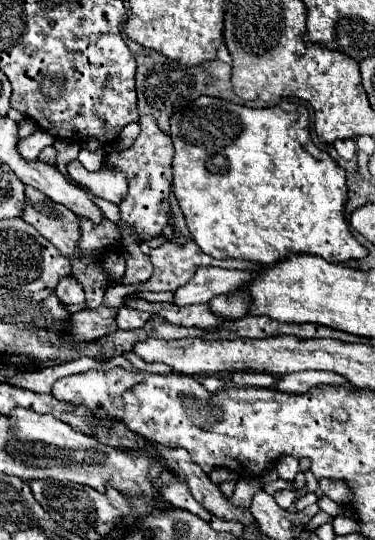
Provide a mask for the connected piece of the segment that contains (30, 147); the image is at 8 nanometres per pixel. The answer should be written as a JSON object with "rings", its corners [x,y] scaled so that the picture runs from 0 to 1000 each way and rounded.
{"rings":[[[99,241],[99,248],[83,248],[77,256],[51,259],[45,278],[51,278],[51,285],[56,285],[61,293],[72,293],[72,296],[99,296],[109,278],[123,270],[141,269],[147,259],[149,257],[125,243]]]}

